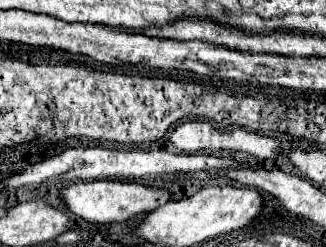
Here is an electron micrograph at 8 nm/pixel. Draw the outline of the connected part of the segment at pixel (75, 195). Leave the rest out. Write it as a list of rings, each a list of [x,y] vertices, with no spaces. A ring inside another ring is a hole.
[[[103,179],[103,181],[89,181],[89,183],[75,183],[67,189],[63,189],[61,197],[65,199],[67,207],[91,221],[91,223],[125,223],[129,219],[137,219],[141,215],[151,213],[153,209],[159,209],[161,205],[171,201],[171,193],[163,187],[151,187],[141,183],[127,183],[117,179]]]

